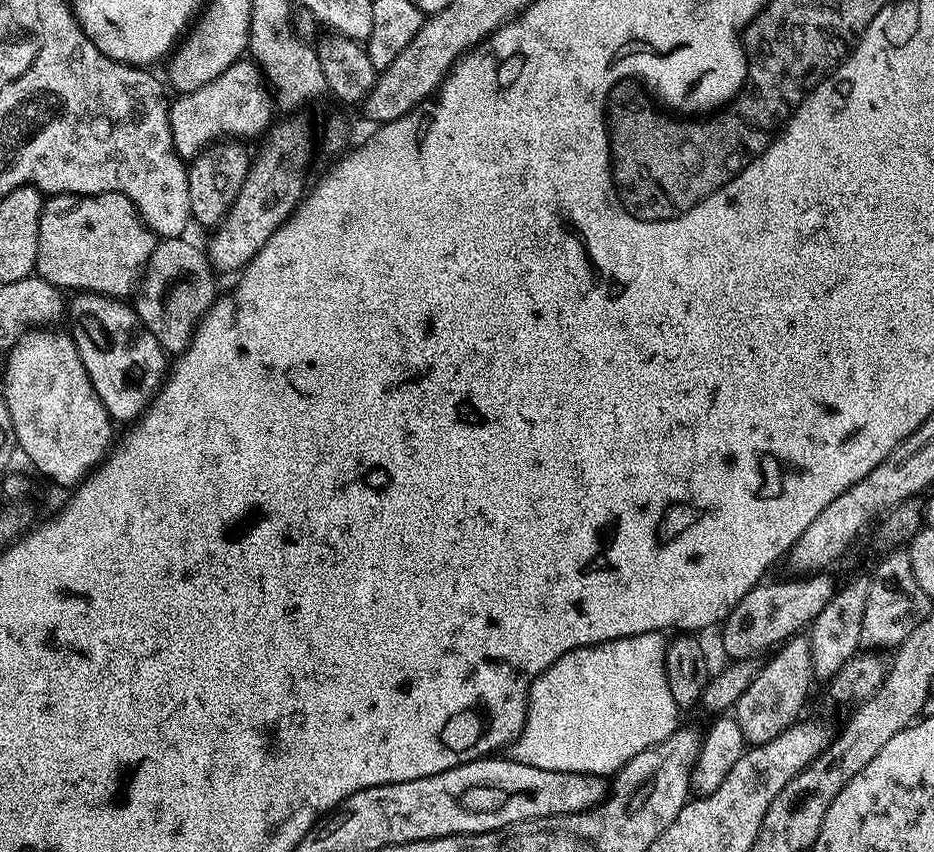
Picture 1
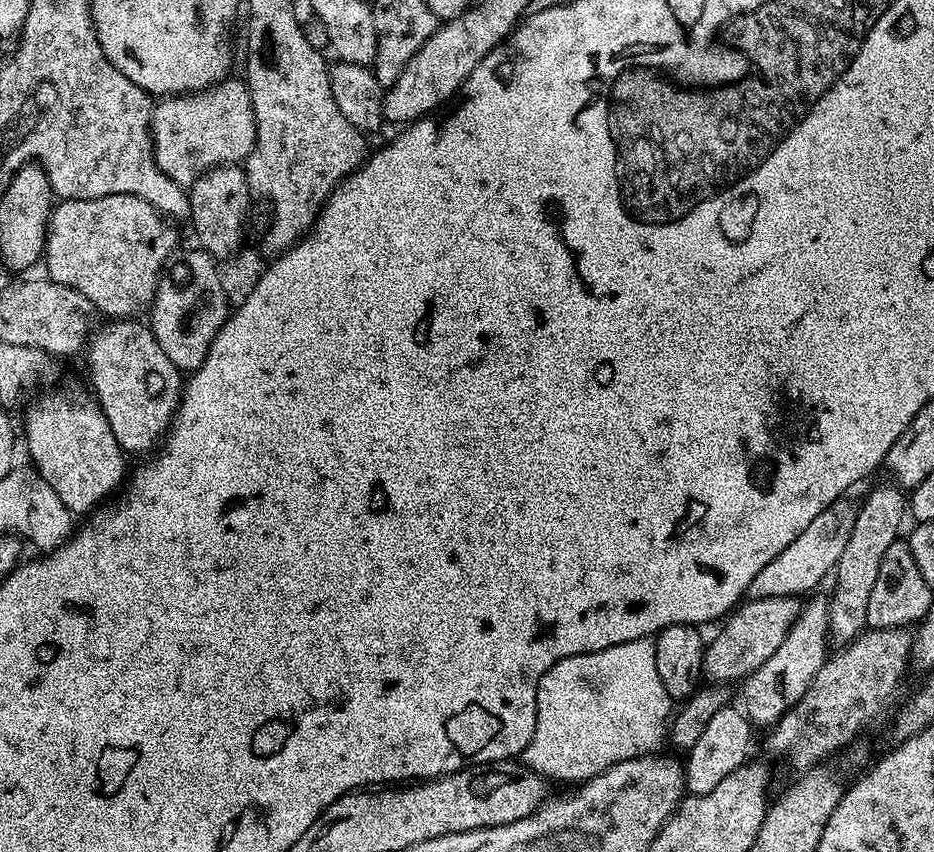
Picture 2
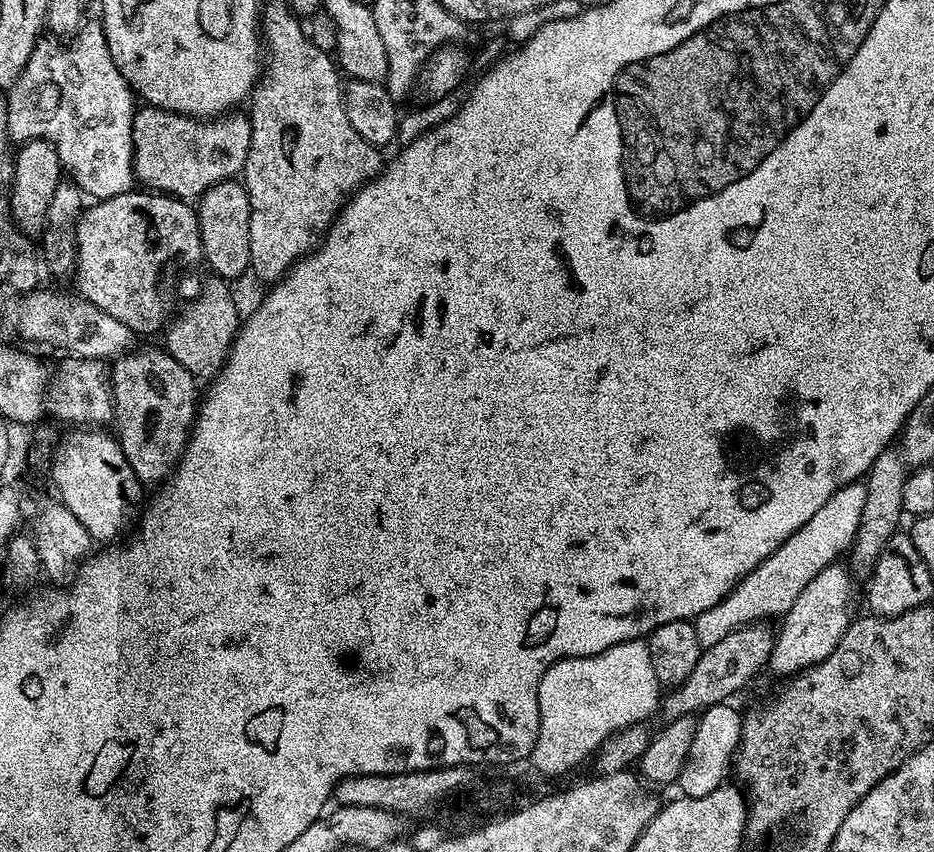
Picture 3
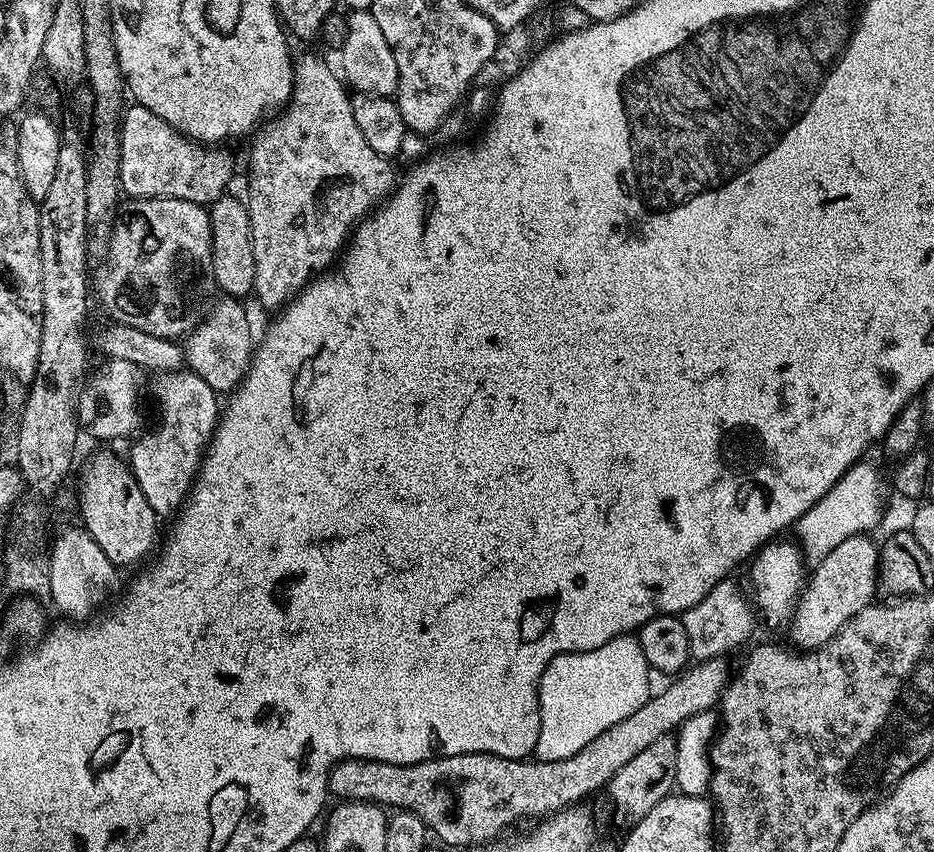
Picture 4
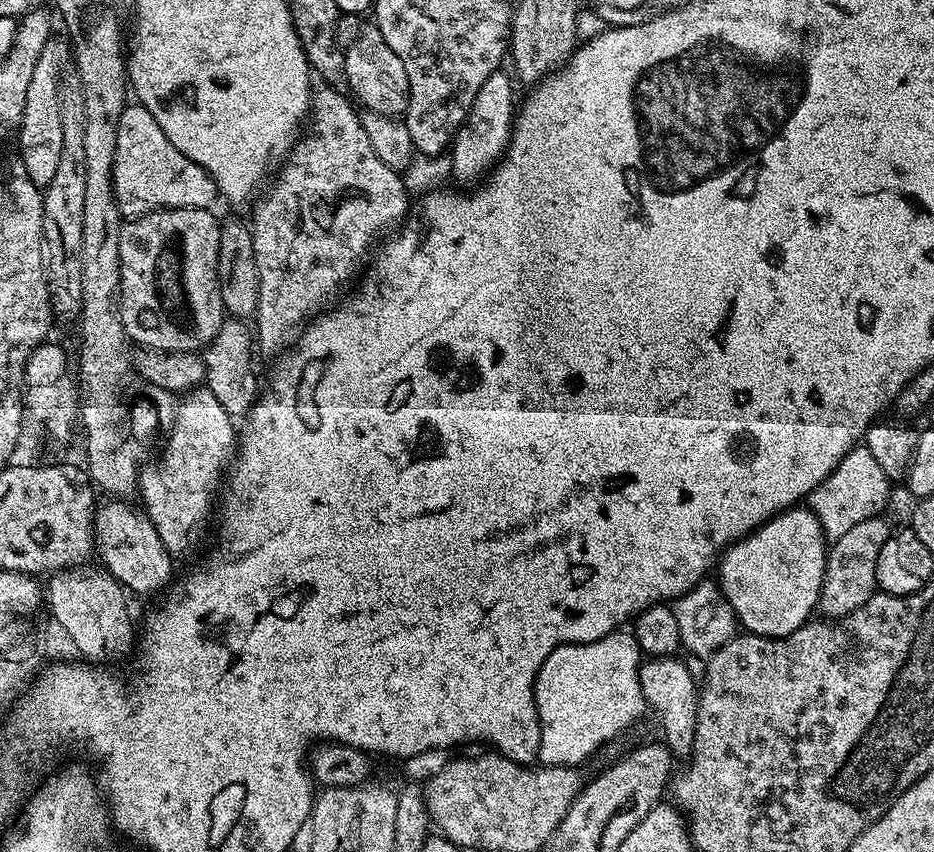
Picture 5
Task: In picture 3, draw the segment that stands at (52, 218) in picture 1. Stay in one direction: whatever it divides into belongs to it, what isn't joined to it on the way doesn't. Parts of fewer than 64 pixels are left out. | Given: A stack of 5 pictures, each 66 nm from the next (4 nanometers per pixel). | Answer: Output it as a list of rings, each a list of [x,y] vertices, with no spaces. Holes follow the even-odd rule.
[[[133,190],[123,192],[117,196],[111,196],[108,200],[97,200],[89,203],[87,207],[81,211],[80,216],[76,219],[76,270],[74,273],[74,281],[76,280],[75,291],[79,293],[85,300],[89,300],[94,306],[98,306],[98,310],[106,310],[106,314],[110,314],[110,318],[118,318],[118,322],[126,322],[126,326],[130,326],[133,332],[143,334],[143,332],[156,332],[165,327],[166,321],[169,319],[168,303],[172,300],[172,279],[176,276],[179,268],[188,268],[191,264],[200,264],[204,259],[204,247],[202,246],[202,234],[200,233],[200,223],[196,217],[197,209],[192,208],[187,199],[169,196],[167,194],[153,194],[148,190]]]

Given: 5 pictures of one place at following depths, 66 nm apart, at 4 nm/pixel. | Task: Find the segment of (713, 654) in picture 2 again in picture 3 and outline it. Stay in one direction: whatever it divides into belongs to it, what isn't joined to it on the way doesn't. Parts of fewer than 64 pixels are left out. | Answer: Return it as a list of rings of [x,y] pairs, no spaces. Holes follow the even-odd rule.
[[[760,622],[750,623],[734,629],[726,638],[701,651],[697,666],[691,671],[684,684],[673,687],[663,697],[662,716],[665,721],[699,714],[705,708],[731,701],[735,692],[740,692],[760,671],[768,668],[768,659],[774,643],[773,633],[764,629]]]

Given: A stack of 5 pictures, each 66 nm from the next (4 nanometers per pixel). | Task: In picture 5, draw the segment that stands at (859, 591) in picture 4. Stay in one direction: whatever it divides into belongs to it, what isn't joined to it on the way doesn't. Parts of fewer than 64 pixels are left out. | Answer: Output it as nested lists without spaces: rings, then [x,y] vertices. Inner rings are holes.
[[[874,515],[831,541],[818,605],[821,617],[845,616],[858,610],[858,606],[862,606],[871,596],[876,595],[878,591],[878,585],[876,585],[878,554],[882,554],[882,546],[888,540],[889,535],[890,527],[888,528],[884,518]]]

